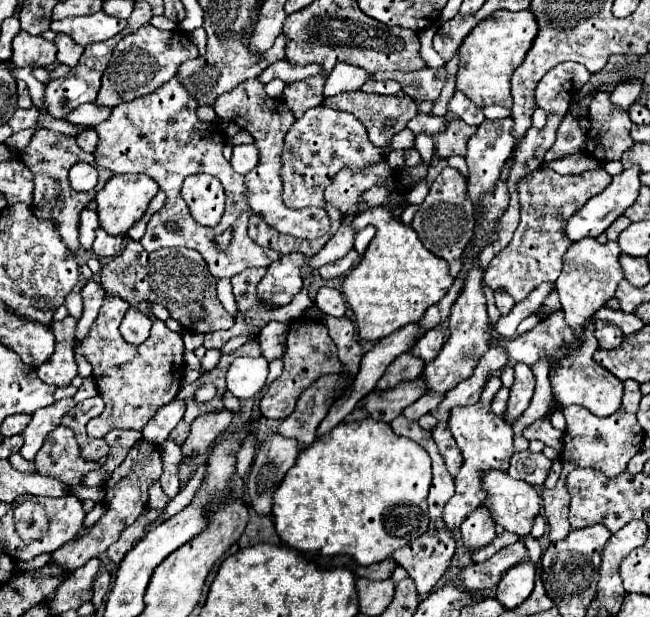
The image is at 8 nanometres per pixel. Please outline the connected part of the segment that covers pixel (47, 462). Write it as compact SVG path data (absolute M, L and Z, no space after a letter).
M58 426L46 436L44 446L34 458L36 472L44 476L56 476L68 486L76 486L82 476L92 470L98 470L98 462L86 462L80 456L80 446L74 438L74 432L66 426Z

